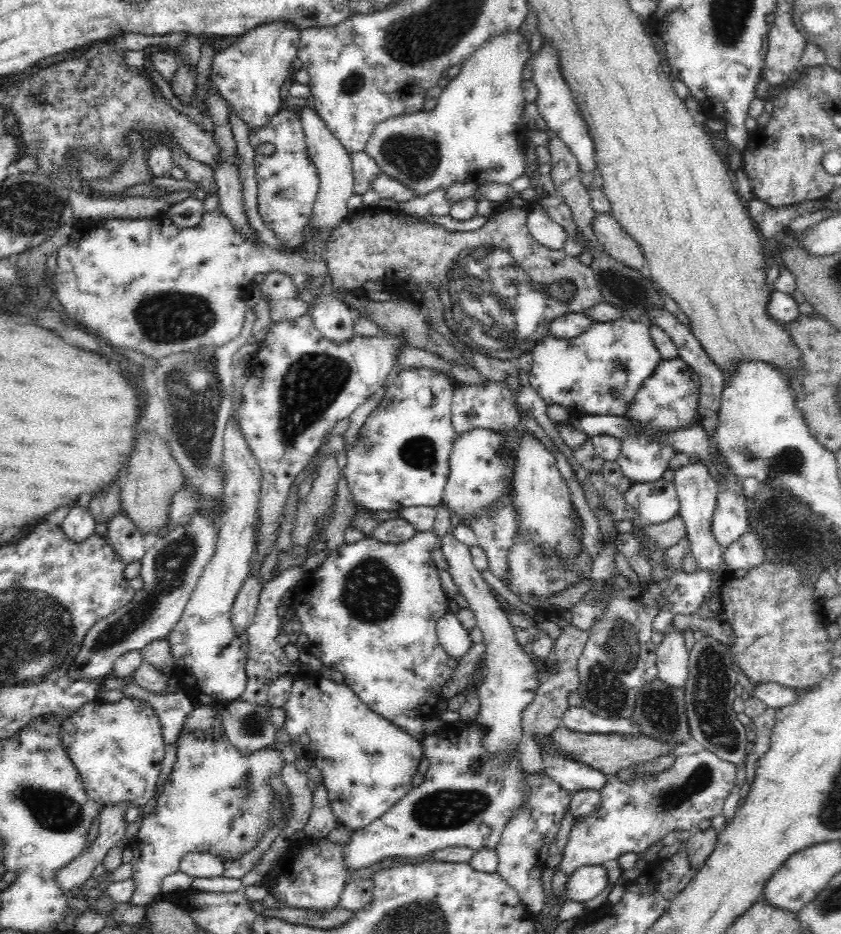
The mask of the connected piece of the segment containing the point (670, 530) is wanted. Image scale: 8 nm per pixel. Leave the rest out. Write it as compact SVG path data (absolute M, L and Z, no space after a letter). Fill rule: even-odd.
M680 514L660 524L644 524L640 530L638 547L642 559L653 564L651 556L658 549L670 548L686 536L686 527Z

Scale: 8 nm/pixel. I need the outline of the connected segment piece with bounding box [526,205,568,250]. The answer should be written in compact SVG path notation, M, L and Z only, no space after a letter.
M534 207L526 218L530 235L550 250L560 250L564 248L568 235L559 226L558 223L552 221L550 215L541 207Z

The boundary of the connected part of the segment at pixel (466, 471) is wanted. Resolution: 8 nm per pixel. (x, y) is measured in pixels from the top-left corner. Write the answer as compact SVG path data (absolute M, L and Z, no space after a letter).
M474 429L456 436L449 460L449 479L447 480L442 502L448 504L458 518L474 516L476 510L488 508L498 500L510 486L510 469L500 452L504 448L504 437L490 429Z

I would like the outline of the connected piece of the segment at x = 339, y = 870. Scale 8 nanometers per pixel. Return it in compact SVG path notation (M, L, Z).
M325 837L310 841L292 839L286 846L281 858L270 866L264 874L260 884L266 886L269 892L269 901L278 901L283 906L293 909L332 908L339 904L342 890L348 876L348 869L344 862L344 845L330 841Z

